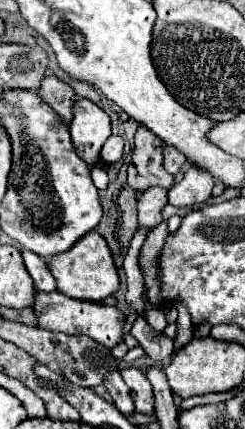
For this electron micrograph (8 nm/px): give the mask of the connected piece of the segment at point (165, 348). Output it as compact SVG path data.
M142 315L138 317L138 321L134 323L134 327L132 327L130 333L136 337L138 345L146 351L146 355L148 355L150 359L162 361L162 363L170 359L170 355L172 355L172 351L174 351L172 339L168 339L164 333L154 331L154 329L142 319Z

